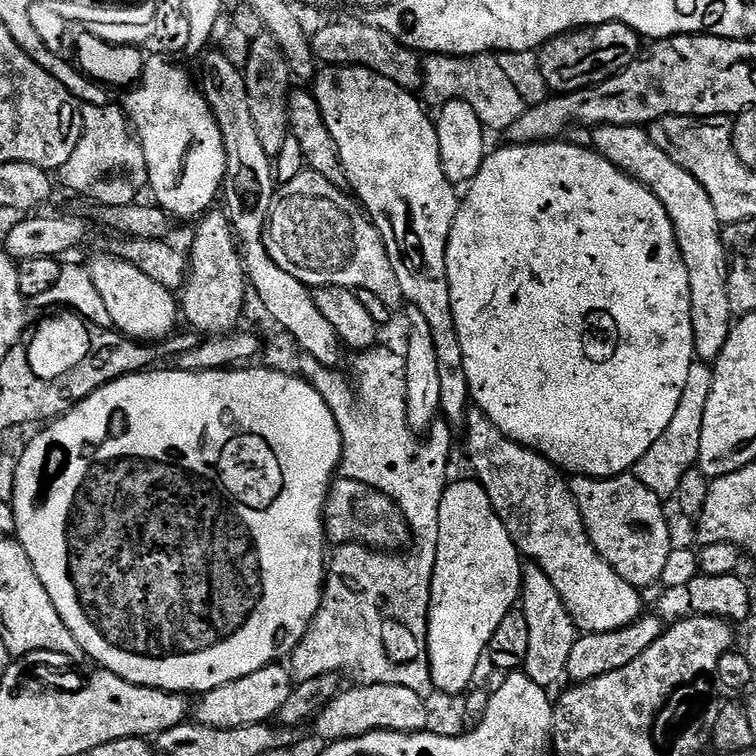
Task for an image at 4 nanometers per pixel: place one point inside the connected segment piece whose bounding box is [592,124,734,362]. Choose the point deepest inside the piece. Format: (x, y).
(698, 230)

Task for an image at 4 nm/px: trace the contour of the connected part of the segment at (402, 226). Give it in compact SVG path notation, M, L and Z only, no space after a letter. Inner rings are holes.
M328 66L315 77L315 84L314 95L322 110L322 118L326 118L330 135L334 137L334 142L338 142L338 154L346 170L347 185L371 218L372 224L380 231L390 254L390 266L394 266L394 275L398 278L398 286L402 286L405 301L417 308L425 316L426 322L430 322L430 334L434 334L434 346L438 349L438 378L442 382L440 416L448 419L445 421L449 425L463 425L468 419L472 395L466 382L462 342L458 342L458 330L454 326L450 282L446 274L446 246L456 217L458 192L443 172L433 117L424 113L423 106L416 101L417 97L413 93L368 68Z

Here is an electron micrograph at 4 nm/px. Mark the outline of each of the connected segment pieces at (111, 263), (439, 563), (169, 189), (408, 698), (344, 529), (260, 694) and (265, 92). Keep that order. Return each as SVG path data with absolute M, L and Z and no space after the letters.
M107 259L94 261L90 271L98 294L102 294L102 302L106 302L106 310L110 310L112 328L139 342L159 342L171 337L177 331L176 316L178 320L178 300L172 297L173 289L154 282L154 278L142 274L130 262Z
M475 478L455 480L445 487L442 506L438 510L438 550L428 611L428 657L432 686L435 691L448 695L461 695L473 687L478 664L489 651L495 630L508 612L517 607L524 583L520 551L514 546L502 518L498 518L490 502L490 494L486 494Z
M149 55L144 61L144 71L138 83L128 93L130 93L129 96L122 100L122 107L127 112L128 119L144 151L144 161L148 167L146 184L147 187L152 187L152 192L156 195L155 203L173 218L203 216L215 205L212 203L221 195L224 178L228 171L222 130L197 81L195 84L188 77L186 69L179 68L178 65L171 64L160 56Z
M356 684L351 687L341 690L314 717L316 732L324 739L324 742L349 740L371 732L423 732L427 729L427 702L421 693L406 690L406 686L390 686L389 684Z
M336 478L328 490L328 501L324 503L324 535L336 546L366 544L377 550L400 550L404 543L409 543L410 529L402 510L386 493L374 490L374 486L366 486L366 482Z
M283 663L267 664L262 670L254 670L254 674L246 674L246 678L226 682L226 686L218 686L203 693L199 697L200 705L197 708L195 705L194 716L199 723L215 728L267 724L280 713L286 698L290 698L293 687L294 677Z
M266 30L258 34L258 38L251 40L247 47L248 61L243 61L242 71L246 90L250 94L250 114L254 117L254 126L258 129L258 142L262 142L262 150L266 150L266 154L274 158L290 135L288 98L294 91L294 77L288 69L286 54L282 54L282 46L278 44L278 38L274 34Z

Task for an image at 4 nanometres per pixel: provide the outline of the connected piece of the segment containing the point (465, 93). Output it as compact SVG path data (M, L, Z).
M432 54L423 61L425 93L429 92L437 102L465 100L478 114L485 129L507 133L522 118L525 102L522 94L514 90L505 71L499 66L497 57L492 54L483 56L442 56Z

